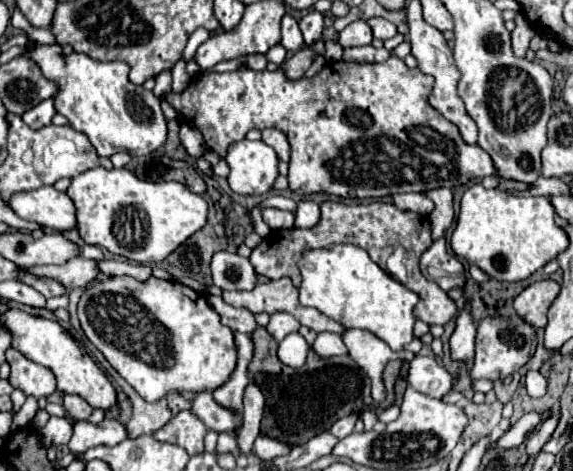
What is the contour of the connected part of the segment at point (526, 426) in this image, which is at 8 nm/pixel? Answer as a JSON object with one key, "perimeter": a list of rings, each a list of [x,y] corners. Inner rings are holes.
{"perimeter":[[[527,413],[523,415],[509,431],[503,433],[503,437],[499,439],[497,447],[503,447],[503,449],[513,449],[513,447],[519,447],[539,425],[541,417],[537,413]]]}

